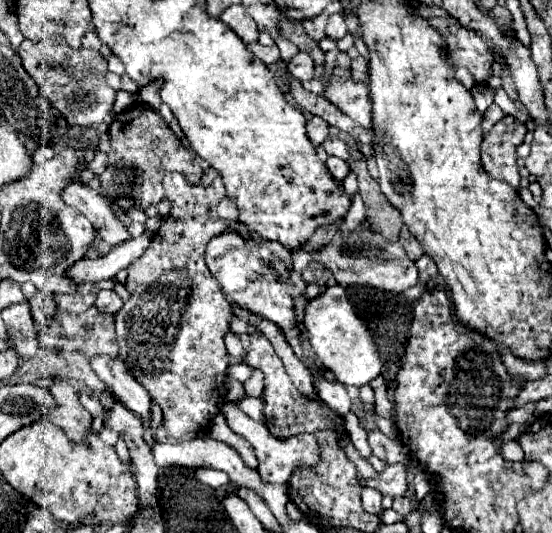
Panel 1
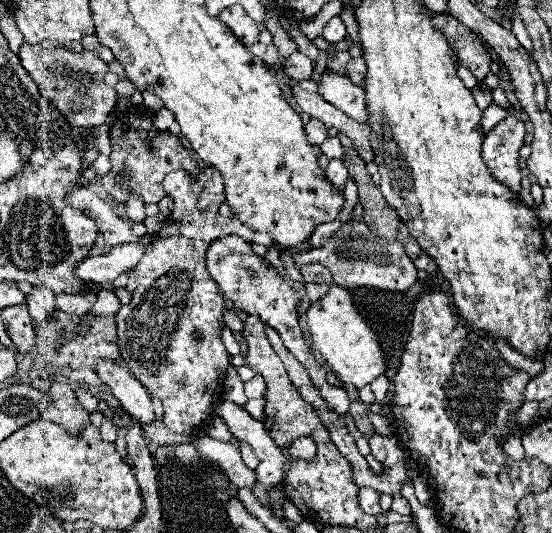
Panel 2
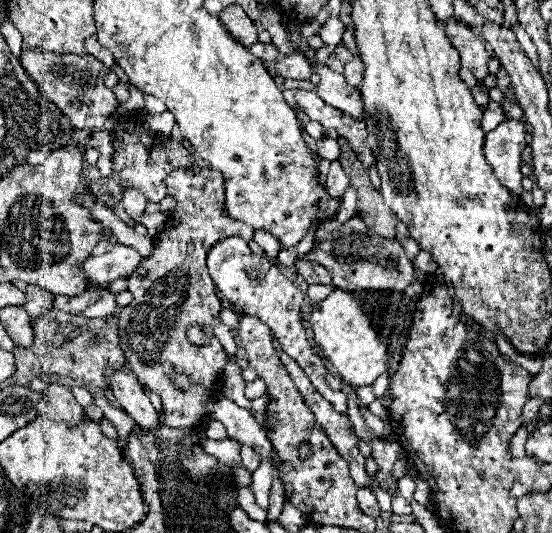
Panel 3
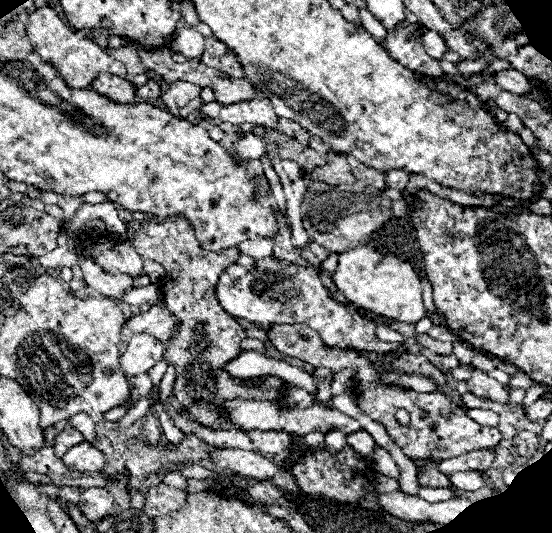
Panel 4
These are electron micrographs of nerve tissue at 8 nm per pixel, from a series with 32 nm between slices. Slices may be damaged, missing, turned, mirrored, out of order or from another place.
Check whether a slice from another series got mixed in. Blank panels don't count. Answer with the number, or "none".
none

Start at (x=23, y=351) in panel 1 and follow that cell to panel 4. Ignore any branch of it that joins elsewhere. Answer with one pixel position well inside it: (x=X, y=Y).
(x=83, y=457)

